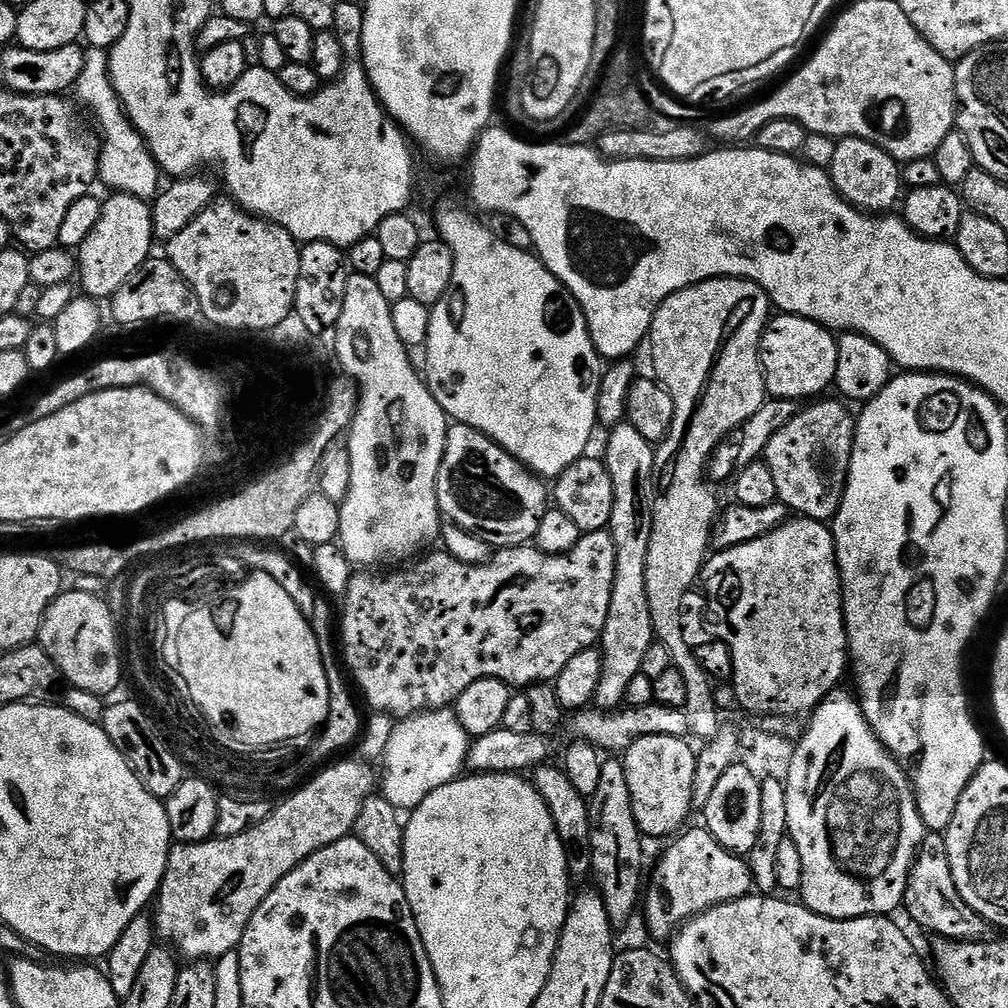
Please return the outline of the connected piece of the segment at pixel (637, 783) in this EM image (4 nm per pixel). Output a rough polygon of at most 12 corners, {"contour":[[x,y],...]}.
{"contour":[[679,736],[635,740],[622,761],[645,837],[693,815],[696,752]]}

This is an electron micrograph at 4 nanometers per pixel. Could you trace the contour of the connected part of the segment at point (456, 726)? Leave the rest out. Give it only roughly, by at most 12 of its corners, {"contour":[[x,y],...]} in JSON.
{"contour":[[453,709],[393,725],[380,794],[410,812],[457,779],[469,737]]}

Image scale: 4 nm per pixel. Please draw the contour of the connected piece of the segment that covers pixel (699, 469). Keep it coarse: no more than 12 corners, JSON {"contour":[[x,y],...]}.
{"contour":[[757,412],[694,413],[646,532],[655,639],[686,678],[704,742],[722,727],[708,672],[684,633],[722,504],[706,480],[716,448]]}

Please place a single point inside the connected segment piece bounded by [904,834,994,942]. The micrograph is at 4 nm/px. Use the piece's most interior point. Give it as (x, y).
(932, 899)

